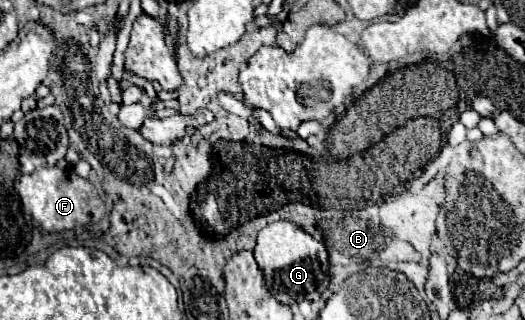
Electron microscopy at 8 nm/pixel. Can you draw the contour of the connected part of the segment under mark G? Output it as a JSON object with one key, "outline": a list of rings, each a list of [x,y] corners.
{"outline":[[[272,222],[258,232],[254,258],[264,274],[264,284],[268,292],[282,304],[294,304],[320,290],[328,288],[330,276],[326,272],[326,250],[322,242],[316,242],[310,234],[294,226],[292,222]]]}

